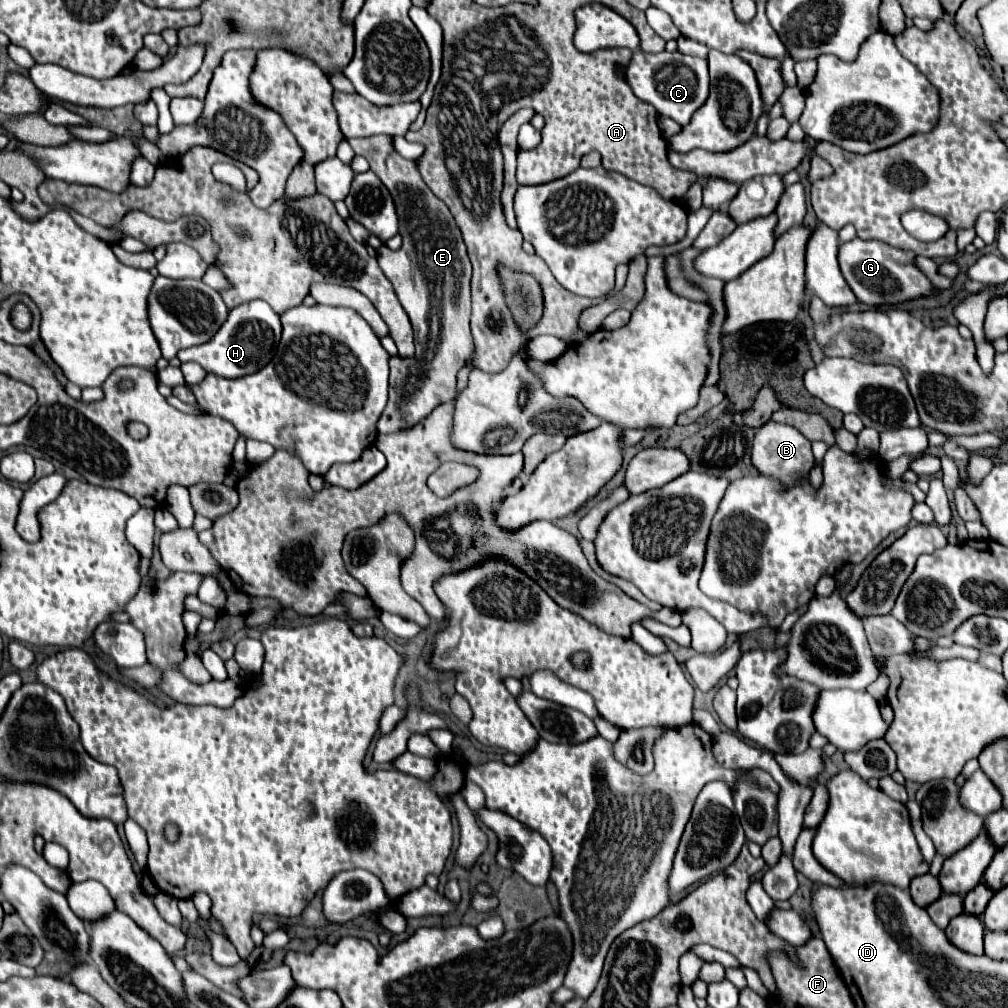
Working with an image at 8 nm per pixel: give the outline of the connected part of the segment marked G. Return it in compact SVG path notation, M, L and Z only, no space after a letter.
M860 240L840 244L838 262L846 284L852 288L860 302L880 306L880 304L898 304L916 296L932 292L930 280L914 266L914 252L906 252L894 246L888 246L878 240Z

